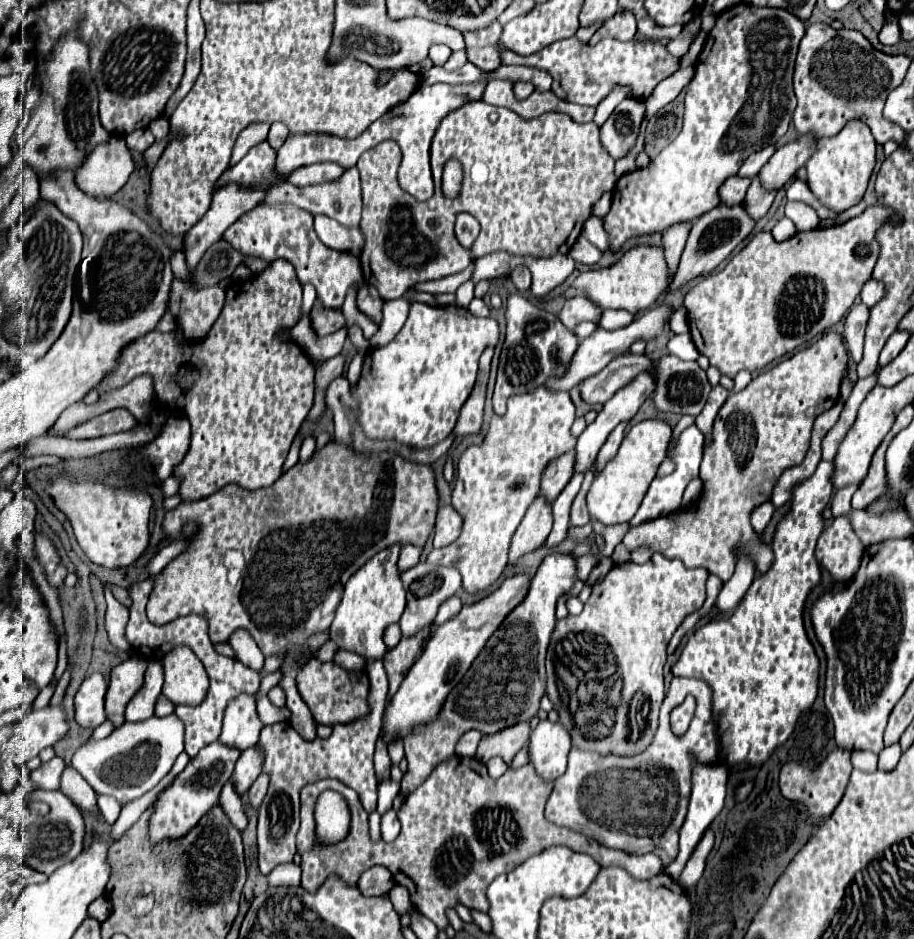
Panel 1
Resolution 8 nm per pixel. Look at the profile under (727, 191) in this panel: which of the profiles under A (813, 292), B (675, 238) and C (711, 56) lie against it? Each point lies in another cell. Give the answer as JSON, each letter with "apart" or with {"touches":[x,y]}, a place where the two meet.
{"A":"apart","B":"apart","C":{"touches":[722,184]}}

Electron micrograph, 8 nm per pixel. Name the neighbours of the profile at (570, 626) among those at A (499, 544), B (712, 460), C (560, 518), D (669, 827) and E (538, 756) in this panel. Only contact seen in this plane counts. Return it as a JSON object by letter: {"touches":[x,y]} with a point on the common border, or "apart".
{"A":"apart","B":{"touches":[682,562]},"C":"apart","D":{"touches":[643,749]},"E":{"touches":[568,732]}}

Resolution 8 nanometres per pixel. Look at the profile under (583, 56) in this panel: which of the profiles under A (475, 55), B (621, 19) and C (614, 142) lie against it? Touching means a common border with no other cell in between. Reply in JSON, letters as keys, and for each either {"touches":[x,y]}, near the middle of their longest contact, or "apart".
{"A":{"touches":[501,56]},"B":{"touches":[611,38]},"C":{"touches":[636,98]}}

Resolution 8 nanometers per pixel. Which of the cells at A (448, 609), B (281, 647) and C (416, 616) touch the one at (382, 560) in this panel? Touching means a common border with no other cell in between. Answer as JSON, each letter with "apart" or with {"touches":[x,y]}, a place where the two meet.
{"A":"apart","B":{"touches":[354,572]},"C":{"touches":[405,596]}}

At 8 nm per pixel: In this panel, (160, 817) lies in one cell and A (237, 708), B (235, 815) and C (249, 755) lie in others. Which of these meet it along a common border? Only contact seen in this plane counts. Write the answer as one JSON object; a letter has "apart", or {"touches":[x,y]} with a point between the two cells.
{"A":{"touches":[228,746]},"B":{"touches":[221,791]},"C":{"touches":[234,766]}}

